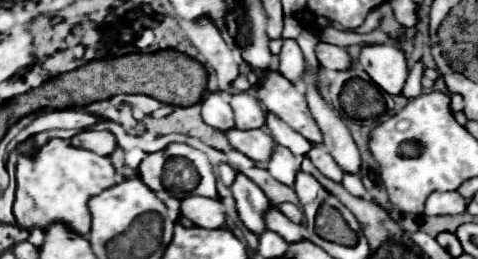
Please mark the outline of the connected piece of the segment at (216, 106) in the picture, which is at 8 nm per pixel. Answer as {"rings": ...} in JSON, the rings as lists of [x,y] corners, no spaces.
{"rings":[[[219,92],[205,94],[205,98],[201,102],[201,116],[213,128],[219,128],[219,130],[235,128],[233,110],[231,110],[229,102],[225,100],[225,96],[221,96]]]}

